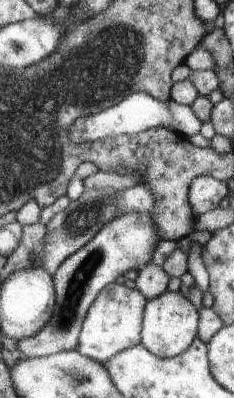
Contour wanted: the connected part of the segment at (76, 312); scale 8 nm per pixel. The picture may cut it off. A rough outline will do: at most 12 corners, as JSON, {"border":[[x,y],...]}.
{"border":[[150,211],[114,218],[54,272],[57,305],[19,357],[74,351],[94,299],[152,262]]}

